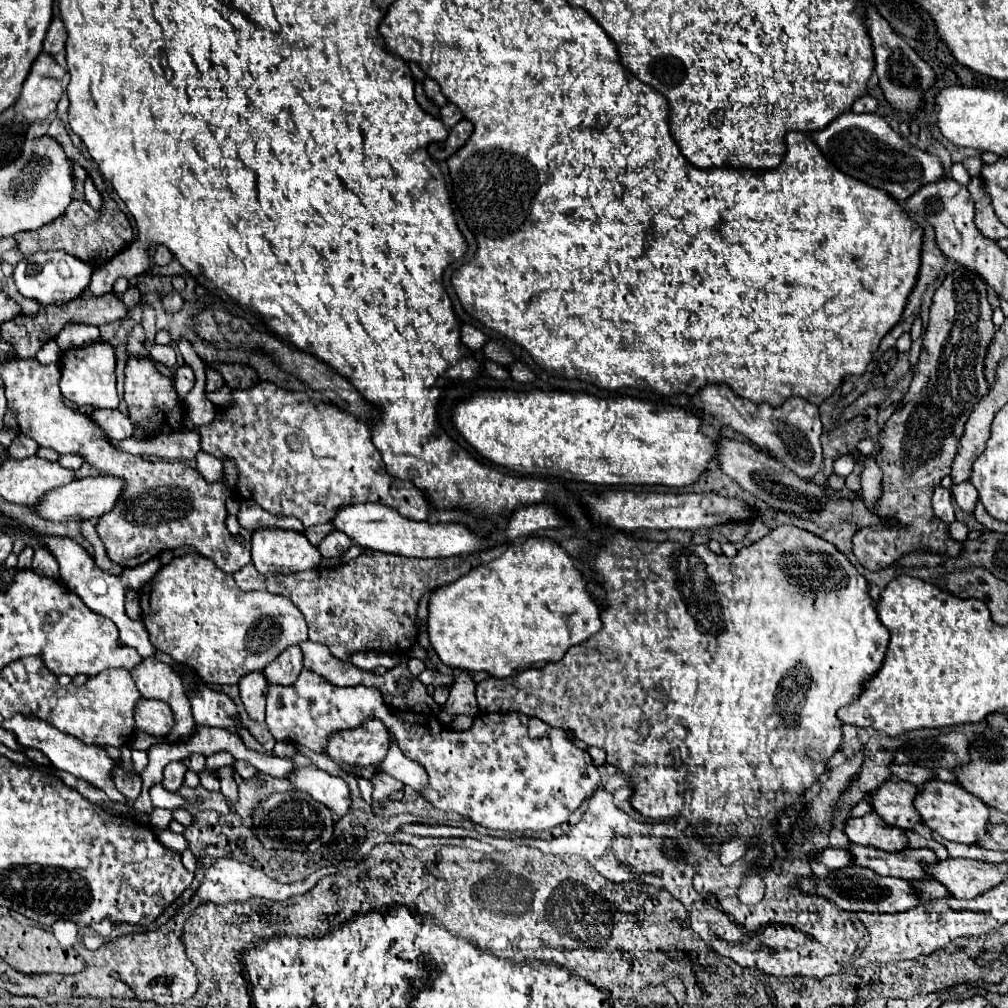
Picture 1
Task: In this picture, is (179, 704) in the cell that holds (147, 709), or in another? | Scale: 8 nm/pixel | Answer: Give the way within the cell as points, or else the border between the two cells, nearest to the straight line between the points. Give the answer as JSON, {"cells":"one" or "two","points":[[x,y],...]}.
{"cells":"two","points":[[135,730],[145,731],[146,733],[155,736],[167,736],[175,725],[175,719],[172,709],[167,703],[161,702],[160,700],[143,698]]}

